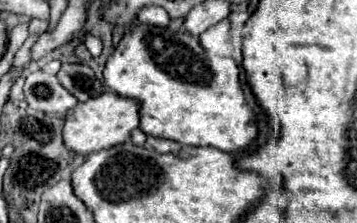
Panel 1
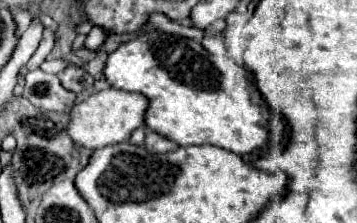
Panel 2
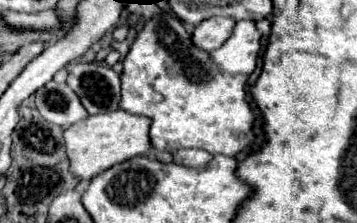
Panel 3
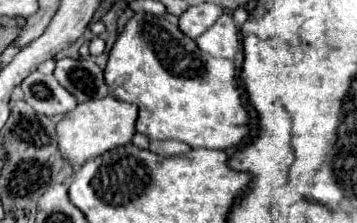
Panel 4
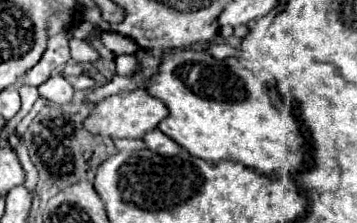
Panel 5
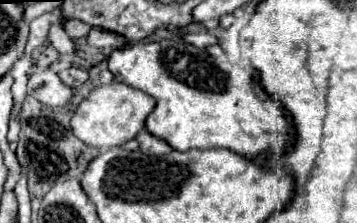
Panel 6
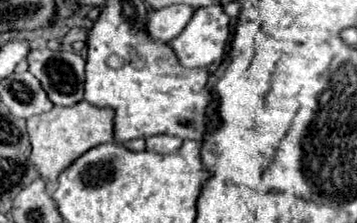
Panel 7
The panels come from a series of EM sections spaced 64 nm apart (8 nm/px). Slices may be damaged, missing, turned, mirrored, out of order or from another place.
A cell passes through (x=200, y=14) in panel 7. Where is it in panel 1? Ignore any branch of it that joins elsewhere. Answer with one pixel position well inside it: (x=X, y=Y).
(x=217, y=40)

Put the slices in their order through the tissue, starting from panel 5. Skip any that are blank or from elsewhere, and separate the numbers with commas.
5, 6, 2, 1, 4, 3, 7

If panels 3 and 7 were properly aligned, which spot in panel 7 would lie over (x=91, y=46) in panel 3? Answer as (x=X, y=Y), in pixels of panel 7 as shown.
(x=54, y=34)

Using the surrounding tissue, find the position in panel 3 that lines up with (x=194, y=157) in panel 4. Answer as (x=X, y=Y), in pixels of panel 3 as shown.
(x=210, y=166)

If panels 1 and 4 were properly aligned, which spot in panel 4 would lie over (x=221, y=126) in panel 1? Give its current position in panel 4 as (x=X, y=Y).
(x=222, y=127)

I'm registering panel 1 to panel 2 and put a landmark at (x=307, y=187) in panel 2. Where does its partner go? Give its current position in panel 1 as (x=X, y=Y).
(x=309, y=187)

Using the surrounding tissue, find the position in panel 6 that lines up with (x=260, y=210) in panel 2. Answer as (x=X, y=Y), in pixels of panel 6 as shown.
(x=262, y=216)

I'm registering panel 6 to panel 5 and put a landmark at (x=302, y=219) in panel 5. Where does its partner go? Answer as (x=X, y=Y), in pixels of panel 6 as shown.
(x=297, y=207)

